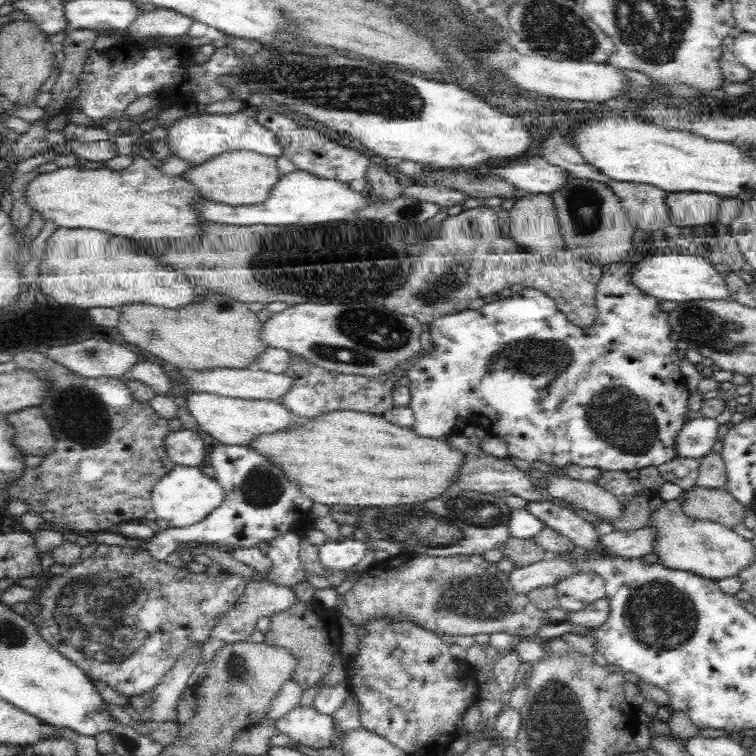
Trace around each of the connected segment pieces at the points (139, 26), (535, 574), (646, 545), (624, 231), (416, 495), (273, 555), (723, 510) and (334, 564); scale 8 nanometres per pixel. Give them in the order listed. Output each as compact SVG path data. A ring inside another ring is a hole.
M155 7L150 11L140 11L125 28L131 38L143 39L155 36L184 36L193 20L182 13Z
M544 558L527 566L516 568L510 572L509 578L516 592L527 595L540 586L554 586L570 574L576 574L582 569L574 567L568 561L556 558Z
M644 526L636 532L616 532L612 531L606 535L598 535L598 541L608 555L620 555L624 559L640 559L644 554L651 553L653 538L649 526Z
M566 176L565 183L550 192L555 205L560 235L563 236L564 250L572 251L595 265L622 263L634 257L632 253L631 228L626 209L618 195L608 185L588 178Z
M331 410L318 417L296 420L296 426L290 426L286 432L256 436L248 447L278 463L290 481L296 478L296 482L304 486L304 494L308 494L312 502L329 507L334 504L381 507L424 502L451 488L450 484L454 482L459 466L464 462L462 451L456 450L440 438L424 438L411 428L388 422L382 415L351 410Z
M293 532L279 534L269 542L267 555L272 560L273 568L265 582L279 586L290 586L305 581L306 570L299 563L298 551L300 535Z
M694 485L681 494L681 509L693 519L719 522L722 526L734 526L744 522L743 506L725 487L708 488Z
M351 539L342 542L324 541L319 547L320 563L331 570L349 570L358 564L366 554L367 548L362 541Z

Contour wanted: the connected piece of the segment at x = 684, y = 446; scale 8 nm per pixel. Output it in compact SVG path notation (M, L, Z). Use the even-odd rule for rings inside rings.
M698 417L690 419L678 432L675 442L675 456L678 458L701 459L712 450L714 443L719 440L719 423L714 418Z

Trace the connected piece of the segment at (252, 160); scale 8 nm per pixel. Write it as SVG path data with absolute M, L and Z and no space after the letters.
M232 149L230 152L220 153L218 157L204 162L203 165L192 165L188 170L183 171L180 177L190 181L202 198L216 201L230 206L258 205L270 196L272 185L275 185L280 178L276 167L276 158L263 156L248 149Z

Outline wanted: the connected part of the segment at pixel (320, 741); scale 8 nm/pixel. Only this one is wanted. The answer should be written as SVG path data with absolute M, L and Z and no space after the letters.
M299 703L296 708L274 721L273 727L277 734L308 748L341 746L342 736L337 736L332 716L324 716L306 704Z

